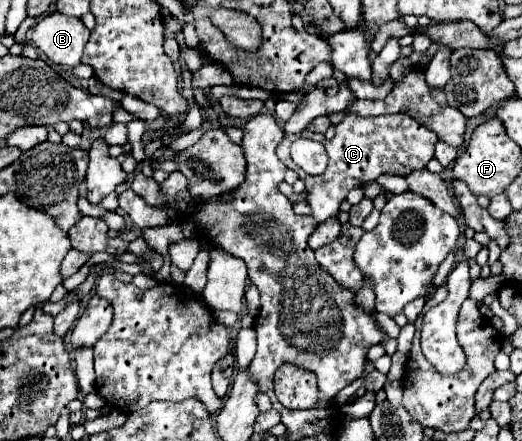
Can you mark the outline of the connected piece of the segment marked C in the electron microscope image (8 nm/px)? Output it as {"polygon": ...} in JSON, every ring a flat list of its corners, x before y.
{"polygon":[[406,113,396,115,378,115,378,117,358,117,358,115,346,115,340,125,336,125,334,139,326,141,322,135,312,131,298,133,300,137,314,139,324,145,328,153,328,167,322,175,306,175,296,167,290,159,290,145,296,141,296,135,284,135,282,143,278,145,278,159,298,173,298,177,304,181,308,197,306,201,312,207,312,217,322,223,328,217,338,215,340,203,346,199,348,191,354,187,362,187,364,183,376,181,380,175,400,175,404,177,406,171,424,169,428,161,434,157,434,143,438,137,428,129,422,127,418,121,414,121]]}

